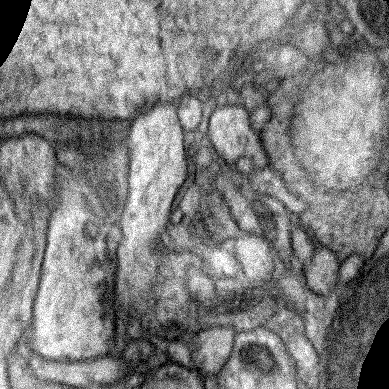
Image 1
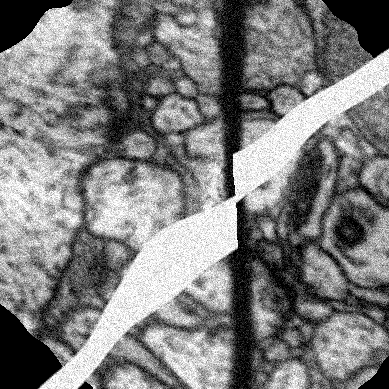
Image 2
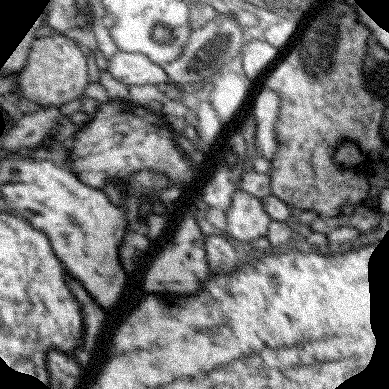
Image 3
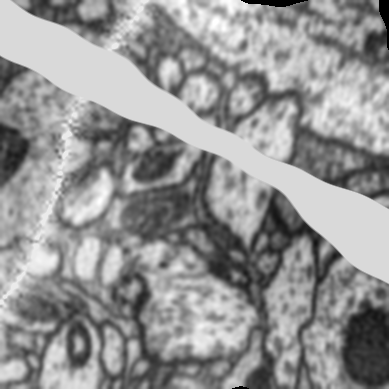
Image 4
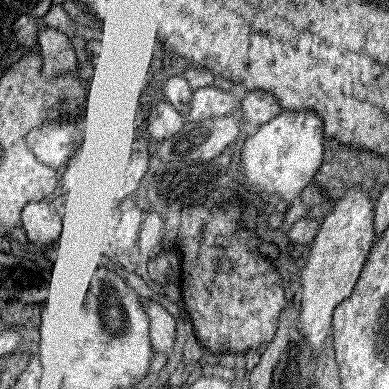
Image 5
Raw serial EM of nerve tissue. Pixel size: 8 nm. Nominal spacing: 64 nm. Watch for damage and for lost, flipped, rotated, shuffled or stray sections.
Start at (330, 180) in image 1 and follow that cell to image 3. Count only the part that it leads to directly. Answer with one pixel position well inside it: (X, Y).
(347, 154)

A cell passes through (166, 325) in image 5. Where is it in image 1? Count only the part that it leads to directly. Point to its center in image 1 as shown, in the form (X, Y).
(212, 346)

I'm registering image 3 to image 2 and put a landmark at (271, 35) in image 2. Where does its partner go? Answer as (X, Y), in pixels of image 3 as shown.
(315, 53)

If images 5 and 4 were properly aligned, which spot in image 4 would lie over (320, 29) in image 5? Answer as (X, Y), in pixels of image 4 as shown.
(318, 5)

